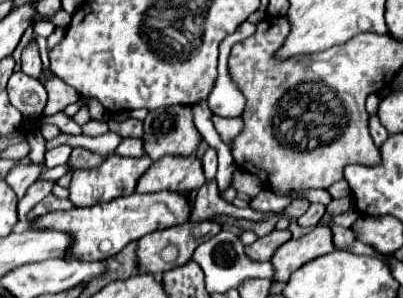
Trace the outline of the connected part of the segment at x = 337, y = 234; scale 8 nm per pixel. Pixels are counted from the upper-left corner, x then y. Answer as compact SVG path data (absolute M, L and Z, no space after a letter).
M328 221L326 225L332 229L332 239L334 239L334 245L336 245L336 247L346 247L346 245L350 245L350 243L354 241L354 233L352 233L352 229L340 227L340 225L332 223L332 221Z

